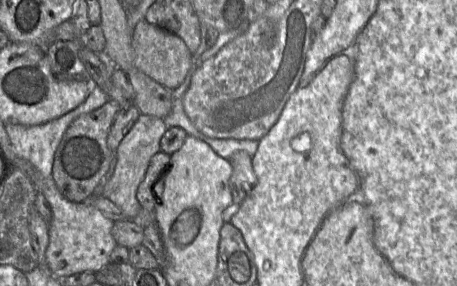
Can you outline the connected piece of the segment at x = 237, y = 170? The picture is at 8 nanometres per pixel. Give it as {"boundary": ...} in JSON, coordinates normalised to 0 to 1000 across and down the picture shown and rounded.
{"boundary":[[[519,528],[503,552],[508,608],[503,619],[503,654],[510,675],[510,713],[490,741],[490,773],[501,773],[505,755],[519,738],[523,706],[532,699],[562,643],[562,619],[551,580],[551,545],[538,528]]]}

